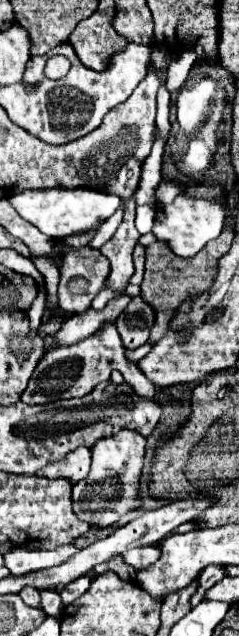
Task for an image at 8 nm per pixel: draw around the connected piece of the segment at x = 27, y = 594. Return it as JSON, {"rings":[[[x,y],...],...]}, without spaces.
{"rings":[[[23,587],[19,595],[21,595],[21,599],[23,599],[27,605],[31,605],[31,607],[39,607],[39,605],[41,605],[41,601],[39,601],[39,591],[37,591],[35,587]]]}

